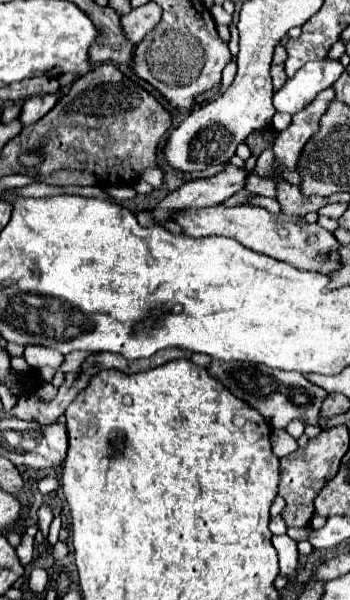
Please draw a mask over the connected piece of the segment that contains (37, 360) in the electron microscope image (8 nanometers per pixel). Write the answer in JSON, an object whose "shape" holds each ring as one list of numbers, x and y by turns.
{"shape":[[30,345,24,349,24,359,28,361,30,367,38,369,42,365,48,365,52,369,58,369,64,361,64,355,60,351,48,349,48,347,38,347,38,345]]}

